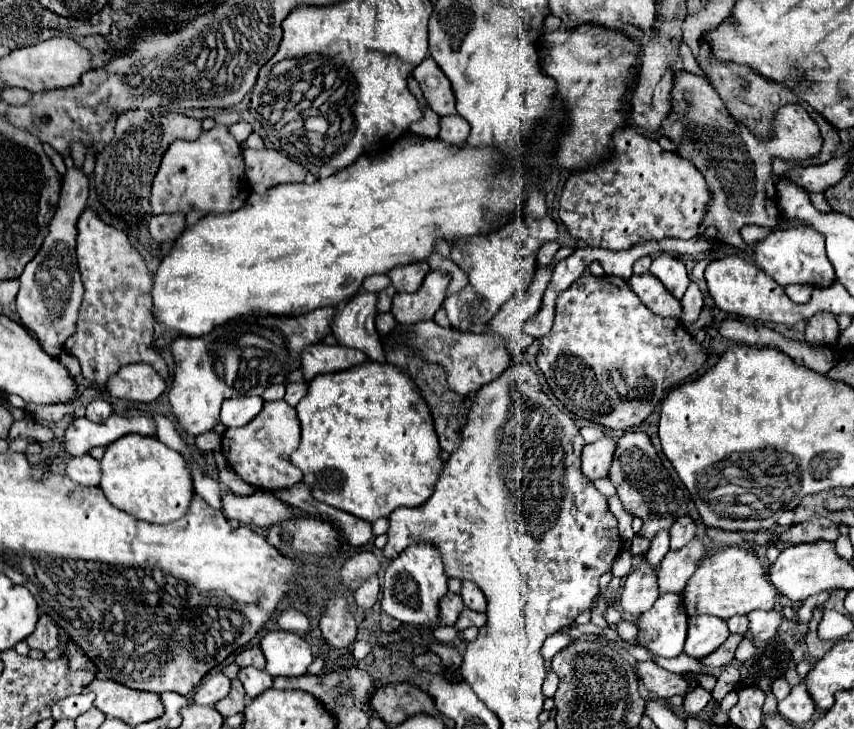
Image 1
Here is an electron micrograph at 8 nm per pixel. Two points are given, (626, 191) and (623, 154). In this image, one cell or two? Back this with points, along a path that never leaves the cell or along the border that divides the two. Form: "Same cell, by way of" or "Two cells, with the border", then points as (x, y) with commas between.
Same cell, by way of (630, 173)

